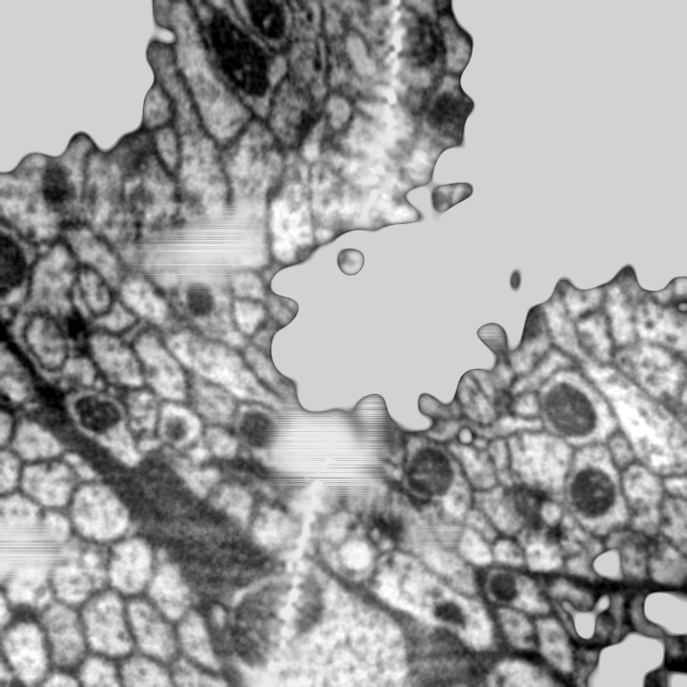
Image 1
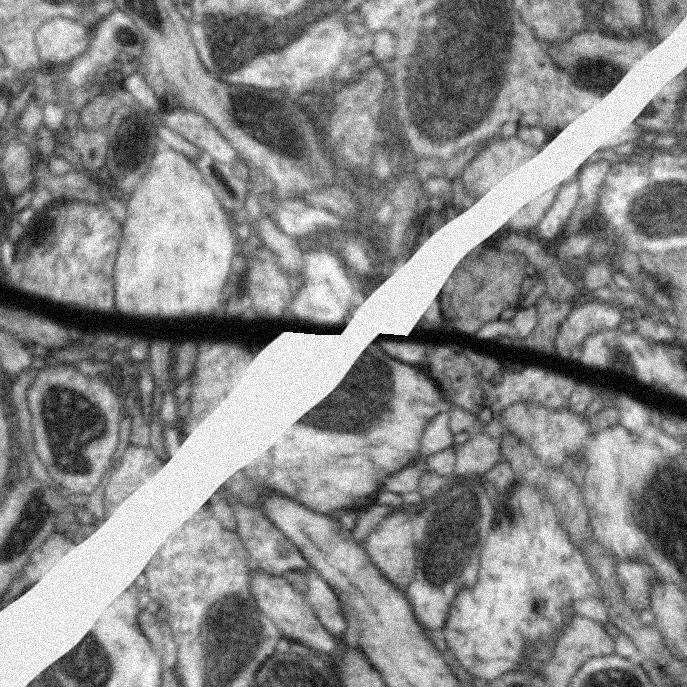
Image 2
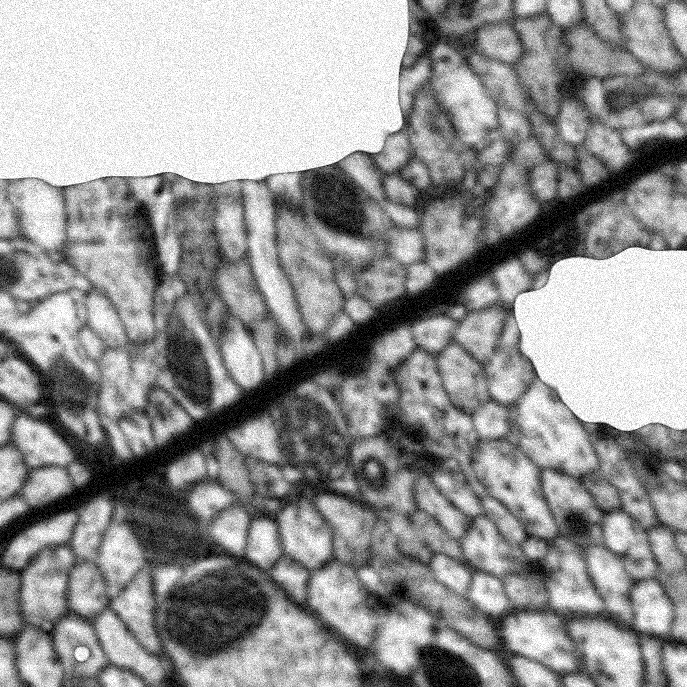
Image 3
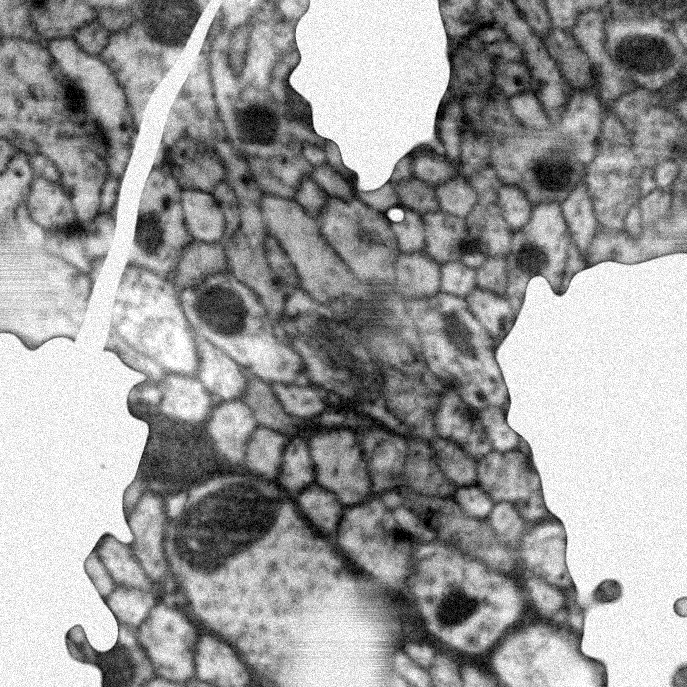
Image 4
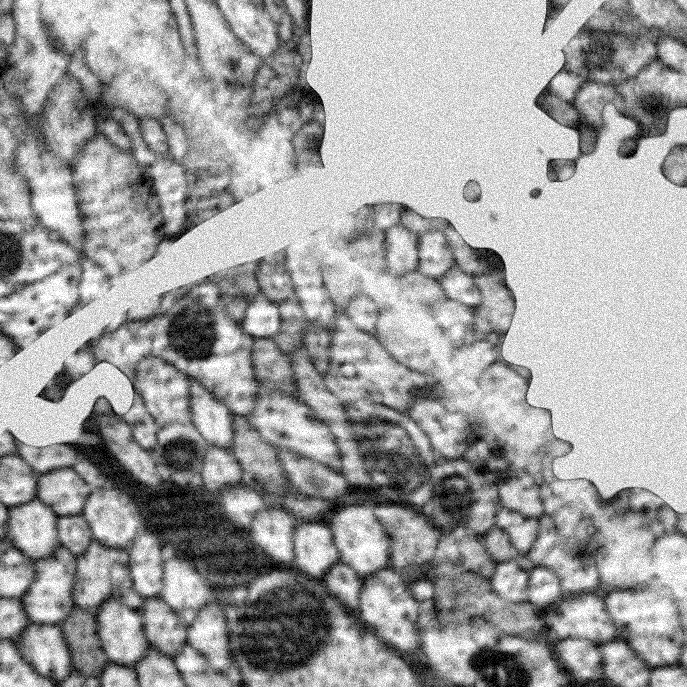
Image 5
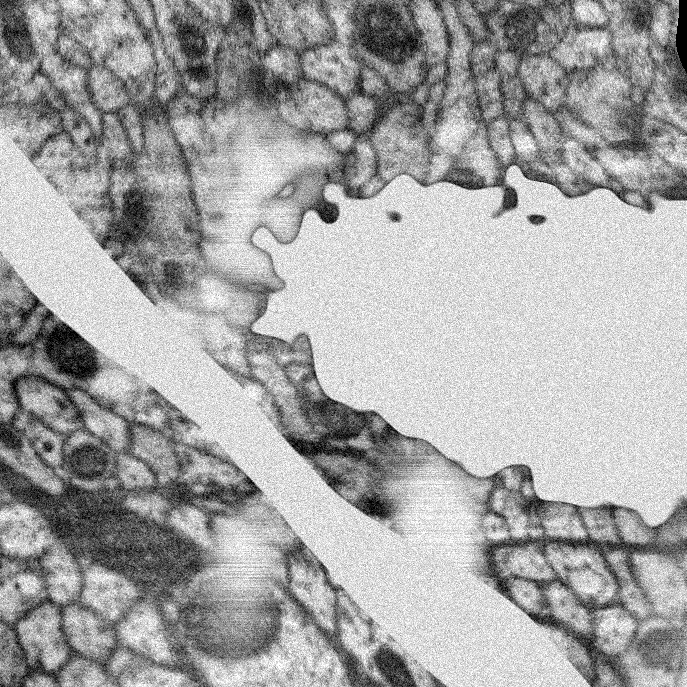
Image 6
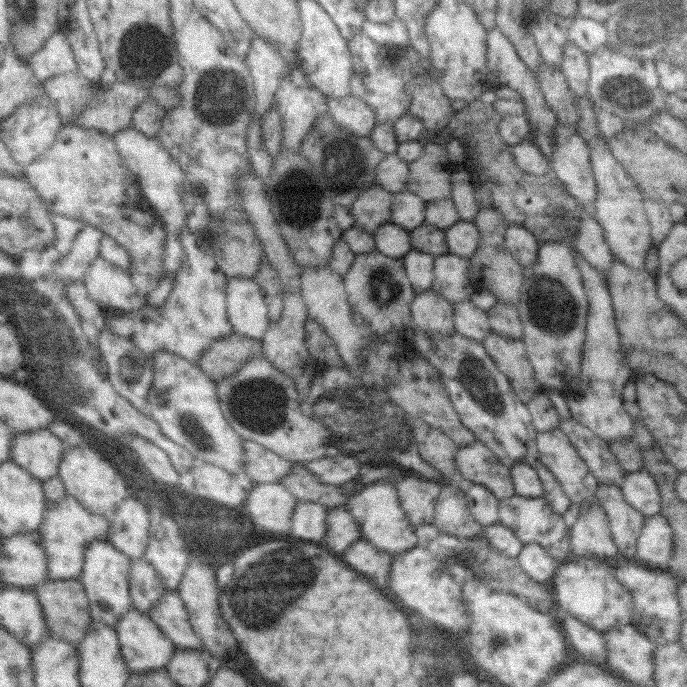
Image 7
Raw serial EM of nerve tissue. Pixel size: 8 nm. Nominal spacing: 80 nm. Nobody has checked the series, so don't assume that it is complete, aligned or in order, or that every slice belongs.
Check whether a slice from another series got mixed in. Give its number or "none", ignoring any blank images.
2

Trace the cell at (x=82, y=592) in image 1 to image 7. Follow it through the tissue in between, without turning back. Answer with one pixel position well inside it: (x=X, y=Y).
(x=68, y=527)

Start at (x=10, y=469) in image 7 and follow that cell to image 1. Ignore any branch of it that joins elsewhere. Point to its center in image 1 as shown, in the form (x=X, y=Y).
(x=18, y=520)

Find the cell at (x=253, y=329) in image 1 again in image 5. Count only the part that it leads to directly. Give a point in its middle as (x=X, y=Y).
(x=262, y=319)

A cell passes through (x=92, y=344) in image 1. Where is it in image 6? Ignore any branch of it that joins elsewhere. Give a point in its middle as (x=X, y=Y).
(x=50, y=404)

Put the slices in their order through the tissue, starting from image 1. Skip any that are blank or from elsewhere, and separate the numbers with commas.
1, 6, 5, 3, 4, 7

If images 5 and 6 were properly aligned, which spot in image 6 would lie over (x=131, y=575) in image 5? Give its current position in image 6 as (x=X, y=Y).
(x=41, y=581)

